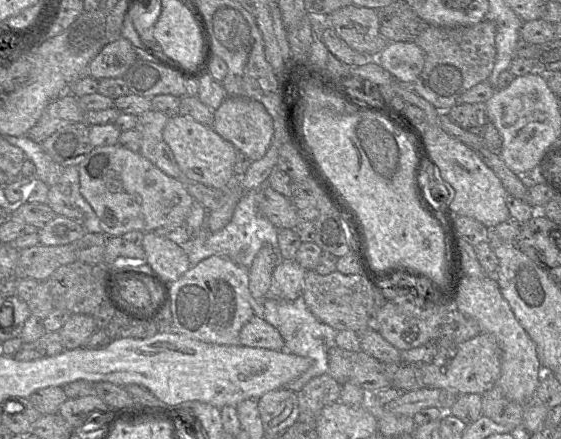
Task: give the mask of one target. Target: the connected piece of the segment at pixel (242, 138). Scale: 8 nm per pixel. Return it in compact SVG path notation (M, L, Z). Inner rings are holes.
M227 96L214 111L213 129L237 150L246 154L251 161L264 157L271 145L274 133L273 119L265 106L253 99Z

